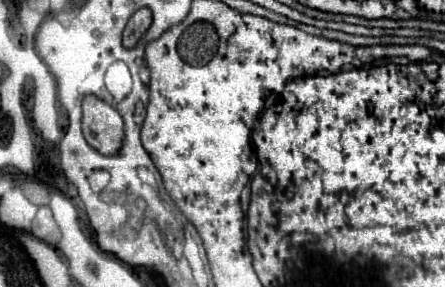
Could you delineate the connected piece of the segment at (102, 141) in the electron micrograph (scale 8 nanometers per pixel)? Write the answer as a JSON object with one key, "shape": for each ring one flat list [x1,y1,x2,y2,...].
{"shape":[[88,95,82,101,82,133,90,147,102,155,116,155,124,139,124,121,116,107]]}

